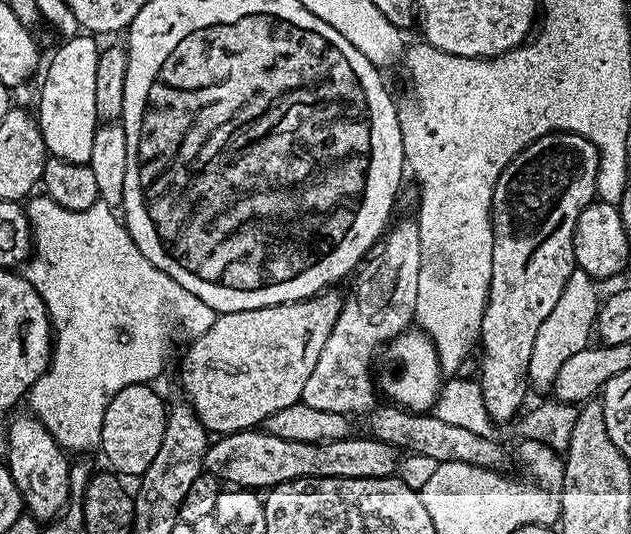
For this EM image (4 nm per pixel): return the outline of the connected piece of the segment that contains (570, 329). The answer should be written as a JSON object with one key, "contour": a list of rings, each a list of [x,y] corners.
{"contour":[[[582,270],[574,271],[570,274],[570,278],[566,282],[566,286],[562,290],[562,298],[558,298],[558,306],[554,306],[554,310],[550,310],[550,318],[546,318],[546,322],[542,322],[542,326],[538,330],[538,338],[534,342],[533,353],[530,358],[530,370],[528,371],[529,379],[535,384],[544,385],[547,383],[548,374],[555,374],[561,368],[562,363],[570,358],[570,354],[578,354],[578,350],[589,347],[590,341],[594,336],[594,325],[596,322],[596,310],[598,307],[598,296],[596,300],[596,288],[593,277],[588,276]]]}

